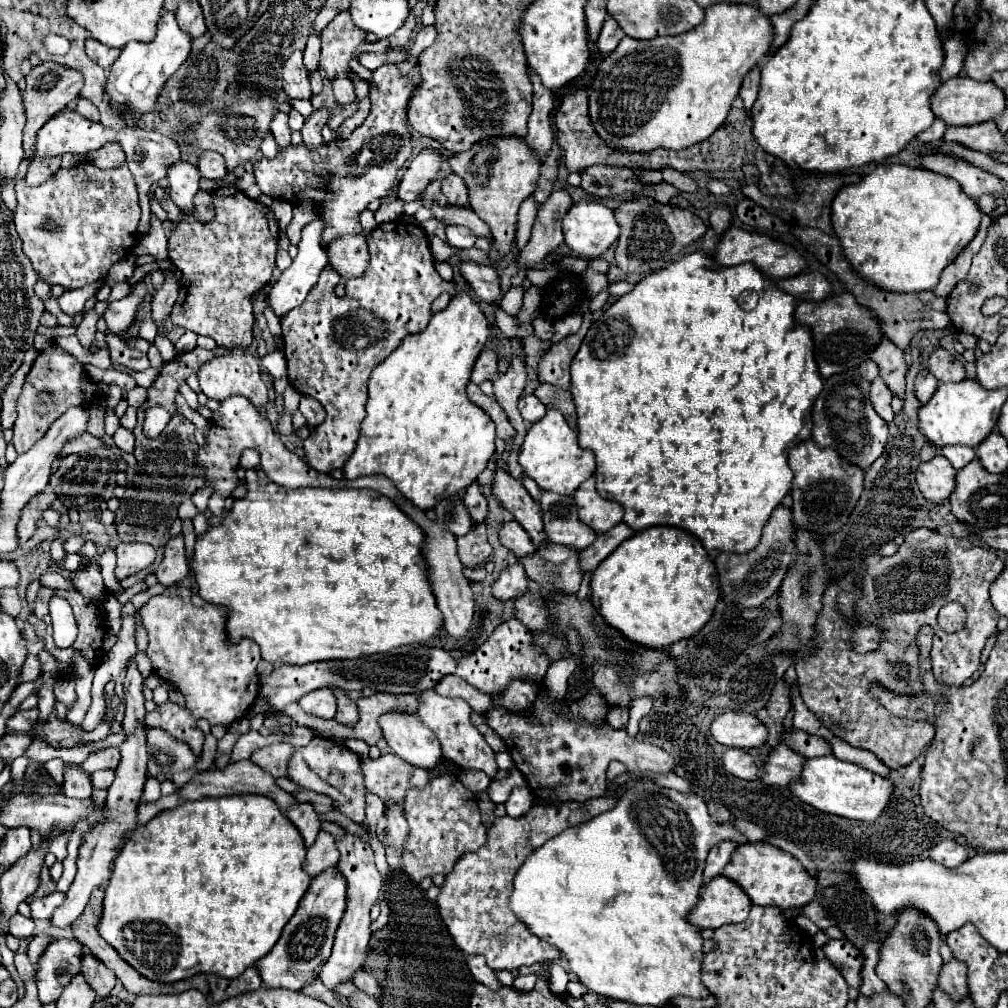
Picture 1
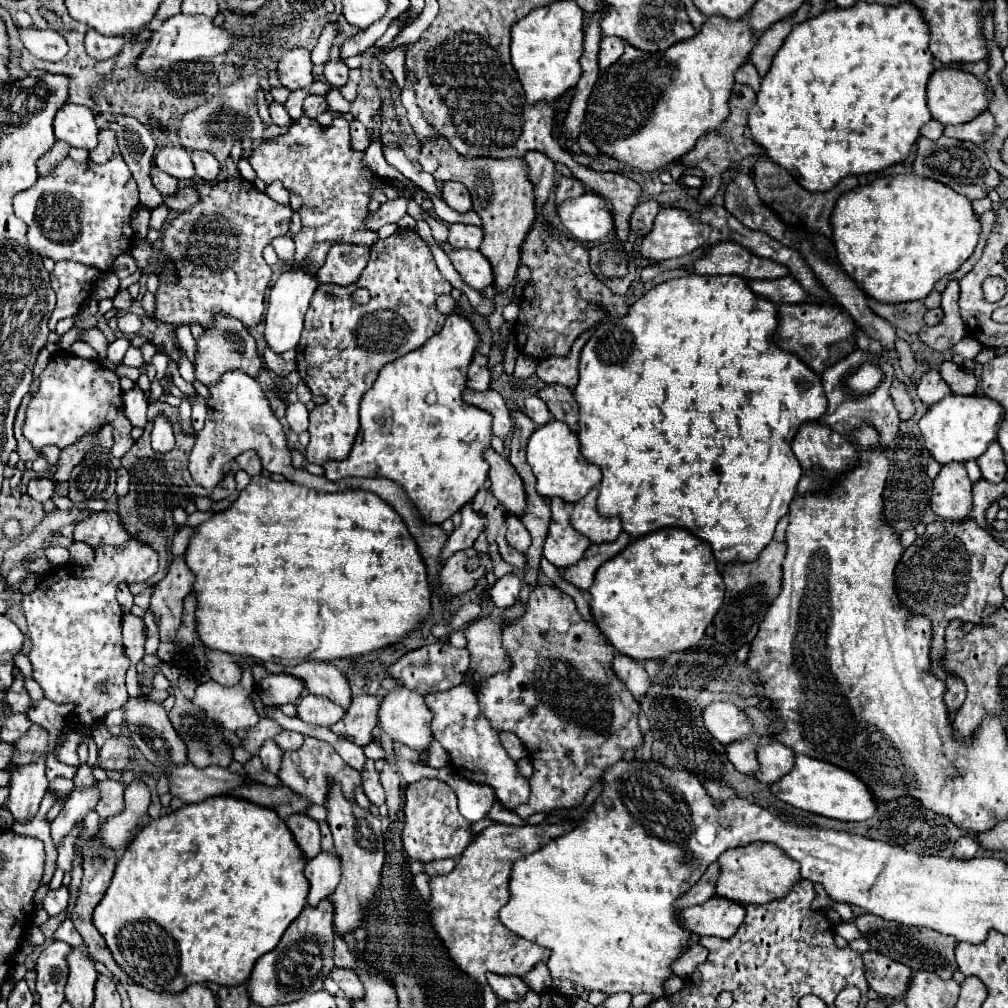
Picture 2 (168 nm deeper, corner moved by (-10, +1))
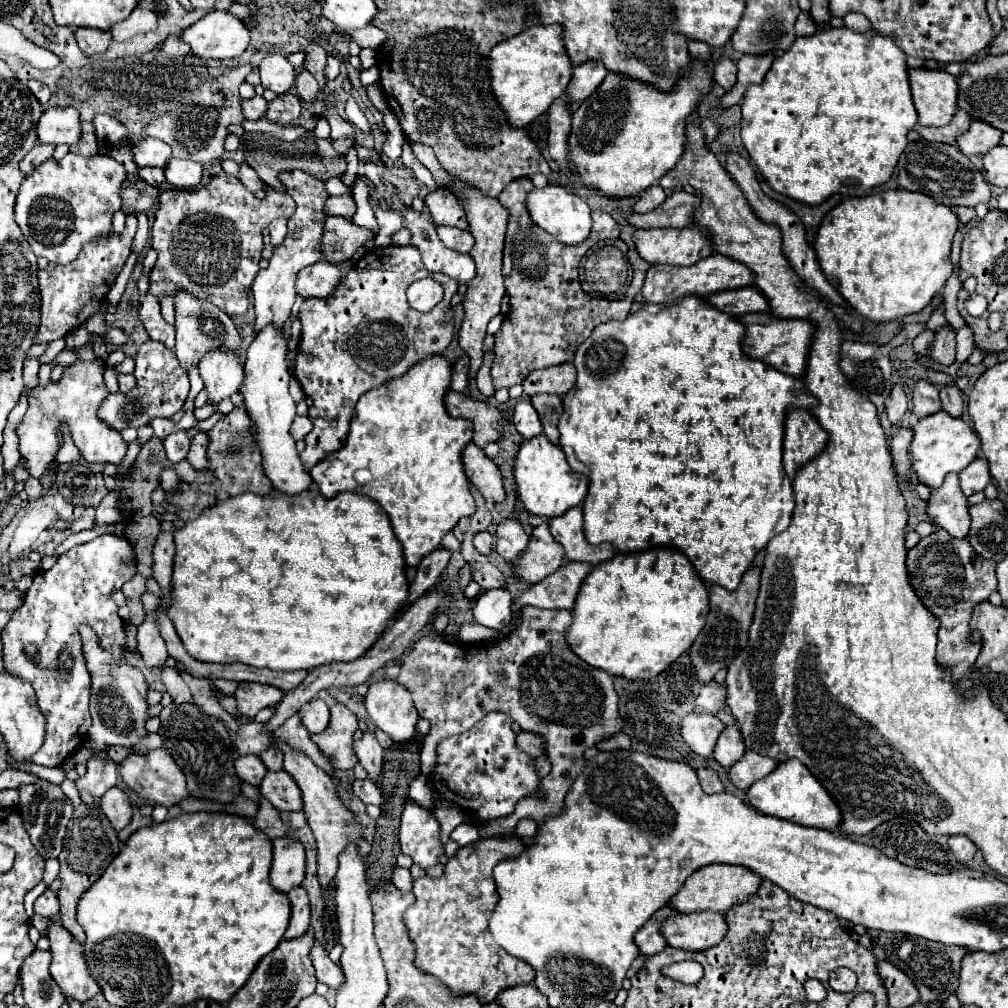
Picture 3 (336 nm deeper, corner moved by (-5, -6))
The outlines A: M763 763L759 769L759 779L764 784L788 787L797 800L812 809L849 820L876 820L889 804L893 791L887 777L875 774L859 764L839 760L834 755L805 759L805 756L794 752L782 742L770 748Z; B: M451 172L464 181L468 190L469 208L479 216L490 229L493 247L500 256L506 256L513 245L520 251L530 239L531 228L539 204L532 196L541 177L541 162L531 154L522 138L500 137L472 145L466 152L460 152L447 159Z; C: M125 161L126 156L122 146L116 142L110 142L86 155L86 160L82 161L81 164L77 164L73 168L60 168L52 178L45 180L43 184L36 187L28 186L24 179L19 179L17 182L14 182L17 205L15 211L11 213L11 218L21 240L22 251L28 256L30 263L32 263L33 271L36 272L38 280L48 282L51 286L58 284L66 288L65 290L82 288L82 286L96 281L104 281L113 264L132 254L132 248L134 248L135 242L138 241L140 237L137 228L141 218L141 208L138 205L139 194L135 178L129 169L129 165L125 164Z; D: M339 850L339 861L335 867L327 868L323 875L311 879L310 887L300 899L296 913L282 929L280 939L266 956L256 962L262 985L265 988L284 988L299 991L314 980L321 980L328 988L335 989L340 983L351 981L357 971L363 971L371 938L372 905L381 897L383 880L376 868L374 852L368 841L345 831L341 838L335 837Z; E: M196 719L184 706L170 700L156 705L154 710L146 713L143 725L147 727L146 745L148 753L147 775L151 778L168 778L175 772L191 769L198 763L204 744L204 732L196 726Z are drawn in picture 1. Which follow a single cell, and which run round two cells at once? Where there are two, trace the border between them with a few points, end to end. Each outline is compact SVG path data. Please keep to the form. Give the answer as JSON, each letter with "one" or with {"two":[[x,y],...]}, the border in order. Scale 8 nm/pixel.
{"A":{"two":[[805,759],[800,764],[799,774],[787,786]]},"B":{"two":[[531,195],[519,206],[517,211],[515,244]]},"C":{"two":[[86,160],[100,168],[116,167],[124,163]]},"D":{"two":[[335,867],[344,881],[344,908],[333,935],[330,954],[319,971],[319,978]]},"E":{"two":[[147,727],[157,726],[168,731],[174,737],[183,741],[198,757]]}}

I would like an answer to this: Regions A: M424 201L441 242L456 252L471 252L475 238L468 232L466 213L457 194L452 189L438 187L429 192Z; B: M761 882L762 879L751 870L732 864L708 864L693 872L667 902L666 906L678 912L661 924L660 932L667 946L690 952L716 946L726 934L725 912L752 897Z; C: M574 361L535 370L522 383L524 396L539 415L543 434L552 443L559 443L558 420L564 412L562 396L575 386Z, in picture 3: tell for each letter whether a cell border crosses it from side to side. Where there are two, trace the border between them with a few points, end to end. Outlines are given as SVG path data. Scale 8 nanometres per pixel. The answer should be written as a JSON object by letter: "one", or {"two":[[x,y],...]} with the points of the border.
{"A":{"two":[[436,226],[444,224],[467,230]]},"B":{"two":[[678,913],[711,910],[719,911],[723,914]]},"C":{"two":[[561,397],[552,393],[539,392],[529,398]]}}

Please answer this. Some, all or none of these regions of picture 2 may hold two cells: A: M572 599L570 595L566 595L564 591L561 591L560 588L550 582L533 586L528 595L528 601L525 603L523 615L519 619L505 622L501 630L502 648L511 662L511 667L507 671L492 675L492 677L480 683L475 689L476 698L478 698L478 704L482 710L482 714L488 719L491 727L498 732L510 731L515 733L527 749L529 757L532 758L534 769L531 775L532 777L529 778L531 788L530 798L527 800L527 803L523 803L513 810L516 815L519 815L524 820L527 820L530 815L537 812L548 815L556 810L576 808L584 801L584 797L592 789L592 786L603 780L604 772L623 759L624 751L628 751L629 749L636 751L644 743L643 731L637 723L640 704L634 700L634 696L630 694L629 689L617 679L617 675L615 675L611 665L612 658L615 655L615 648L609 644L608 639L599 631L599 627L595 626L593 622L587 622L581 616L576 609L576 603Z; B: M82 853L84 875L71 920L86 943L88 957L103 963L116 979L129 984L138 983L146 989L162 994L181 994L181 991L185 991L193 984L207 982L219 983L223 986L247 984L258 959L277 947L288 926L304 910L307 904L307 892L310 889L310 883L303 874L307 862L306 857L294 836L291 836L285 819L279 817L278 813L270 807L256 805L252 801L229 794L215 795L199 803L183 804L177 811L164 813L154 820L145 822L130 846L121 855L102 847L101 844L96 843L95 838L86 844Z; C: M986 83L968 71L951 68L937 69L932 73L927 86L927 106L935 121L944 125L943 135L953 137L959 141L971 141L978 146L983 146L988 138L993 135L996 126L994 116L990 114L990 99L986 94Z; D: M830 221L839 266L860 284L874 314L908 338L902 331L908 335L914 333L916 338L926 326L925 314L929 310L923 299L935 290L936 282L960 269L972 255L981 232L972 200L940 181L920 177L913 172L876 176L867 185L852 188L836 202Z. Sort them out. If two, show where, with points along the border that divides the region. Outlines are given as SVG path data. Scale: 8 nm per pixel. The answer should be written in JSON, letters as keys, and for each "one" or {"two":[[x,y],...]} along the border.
{"A":"one","B":{"two":[[118,855],[113,875],[93,909],[91,921],[114,961],[135,982]]},"C":{"two":[[988,110],[984,110],[961,124],[948,124],[945,126]]},"D":{"two":[[867,296],[869,295],[880,302],[901,302],[915,299],[922,301]]}}

